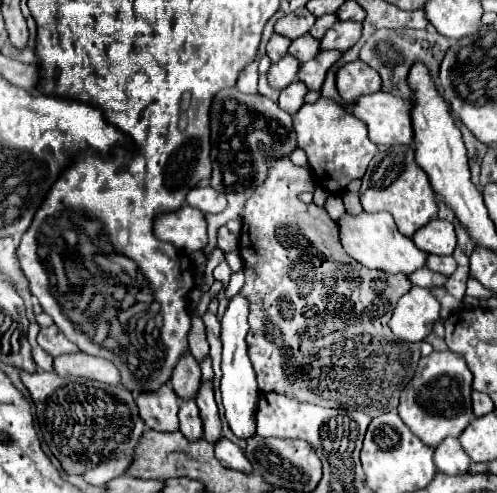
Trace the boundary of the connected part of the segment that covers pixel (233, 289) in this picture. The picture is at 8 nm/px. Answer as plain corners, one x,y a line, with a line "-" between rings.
234,272
232,278
230,278
230,282
228,282
228,286
226,286
226,290
224,290
226,298
230,300
232,296
236,296
236,294
240,292
242,284
244,284
244,274
242,274
242,272

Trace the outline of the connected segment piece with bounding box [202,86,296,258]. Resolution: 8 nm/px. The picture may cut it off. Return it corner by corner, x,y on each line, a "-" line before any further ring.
238,88
226,90
226,94
216,94
210,106
210,140
212,140
212,178
210,186
222,192
228,200
226,210
220,214
204,214
208,222
208,246
202,254
208,258
216,248
216,232
228,220
238,220
242,216
242,206
258,184
266,178
264,154
258,150
258,142
272,146
276,154
290,154
296,146
296,132
292,128
292,116
276,102
262,94
240,94

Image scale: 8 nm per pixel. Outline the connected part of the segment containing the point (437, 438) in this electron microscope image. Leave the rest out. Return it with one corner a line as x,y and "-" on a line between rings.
432,352
426,358
420,358
414,378
406,384
406,390
400,394
400,418
406,426
428,446
438,446
448,436
460,436
464,426
474,418
472,414
472,374
466,368
466,362
446,352

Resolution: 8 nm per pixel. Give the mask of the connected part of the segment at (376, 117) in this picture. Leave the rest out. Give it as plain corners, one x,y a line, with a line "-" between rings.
376,92
362,96
352,114
368,126
370,140
374,144
412,144
412,100
396,98
388,92

